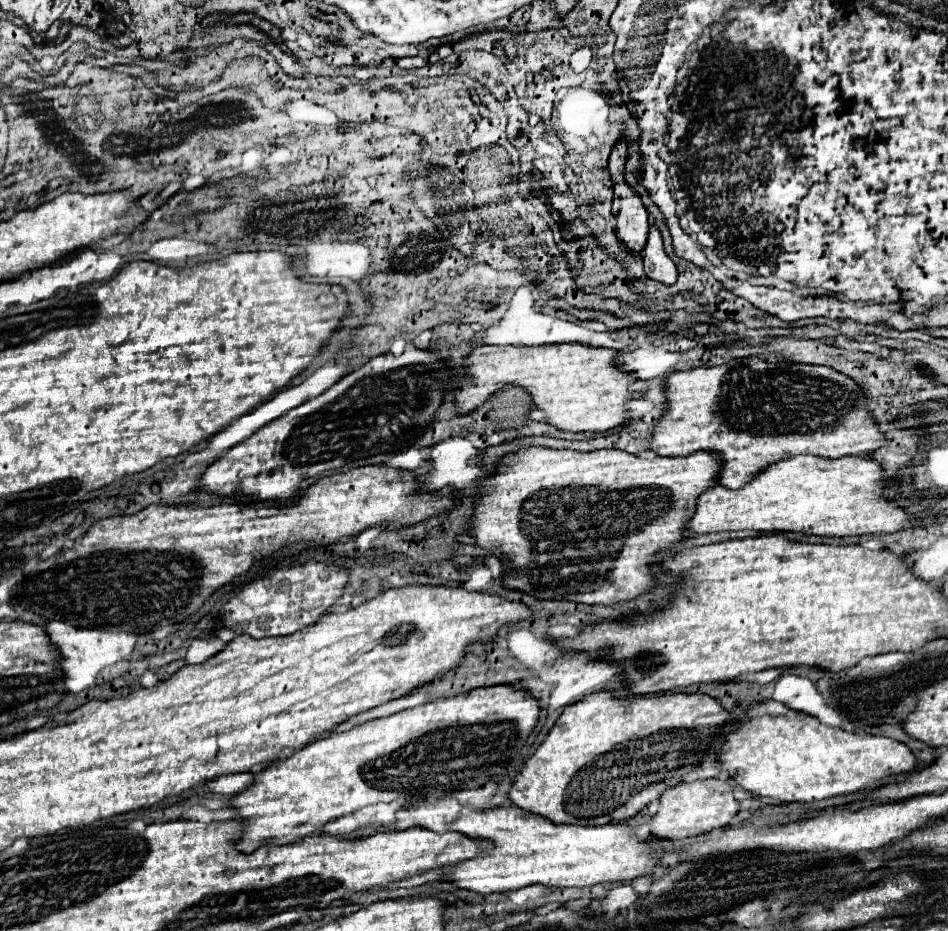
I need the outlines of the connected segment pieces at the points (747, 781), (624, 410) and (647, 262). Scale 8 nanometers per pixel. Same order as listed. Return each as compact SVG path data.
M766 700L750 706L746 724L726 736L720 762L722 770L756 796L782 802L814 804L832 796L856 794L884 780L902 778L916 768L916 756L898 740L884 736L858 736L830 728L814 716L794 712L784 704Z
M542 344L542 346L480 346L474 348L466 360L468 372L456 392L458 412L466 414L478 408L492 392L504 388L506 384L518 384L532 394L536 408L546 412L546 422L560 430L570 432L604 432L626 422L630 416L628 402L634 398L630 386L638 382L632 372L624 372L616 358L622 352L616 348L590 348L586 344Z
M650 224L648 242L644 248L644 272L648 278L658 280L662 284L674 284L678 278L676 264L670 260L670 256L664 252L662 234L656 224Z

